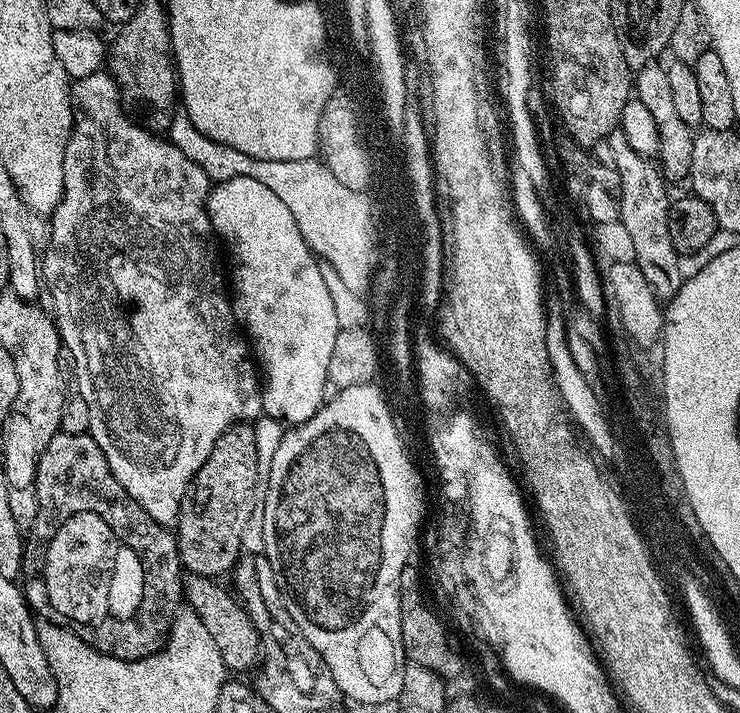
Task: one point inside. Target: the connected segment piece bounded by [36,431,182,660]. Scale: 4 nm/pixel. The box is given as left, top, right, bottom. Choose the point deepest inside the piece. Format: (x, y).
(72, 473)

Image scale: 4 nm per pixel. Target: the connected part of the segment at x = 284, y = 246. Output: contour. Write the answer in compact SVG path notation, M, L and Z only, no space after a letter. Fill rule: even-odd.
M230 178L219 181L209 191L208 217L212 223L212 231L216 233L221 241L228 243L228 248L232 251L232 260L236 263L236 269L230 272L230 299L232 310L236 314L239 327L246 333L250 341L251 351L258 361L259 371L262 373L262 412L263 415L274 418L288 426L305 424L325 403L324 388L329 387L328 371L330 370L330 353L334 351L334 338L338 338L341 328L338 326L338 318L334 315L334 298L330 298L330 290L326 290L326 282L322 282L322 272L317 257L308 248L308 243L302 238L298 230L298 222L294 222L294 214L290 214L290 209L274 194L274 190L262 186L262 182L254 182L254 178Z

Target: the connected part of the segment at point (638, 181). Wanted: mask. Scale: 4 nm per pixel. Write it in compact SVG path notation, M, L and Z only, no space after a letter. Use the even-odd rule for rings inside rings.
M617 150L614 154L614 162L618 162L618 178L620 179L619 220L622 222L622 226L626 226L626 230L634 242L634 254L636 255L634 263L642 270L646 282L654 290L657 300L667 302L672 299L672 295L678 291L682 283L678 274L680 253L674 250L674 242L670 242L669 185L659 167L647 156L639 156L637 152L631 150Z

